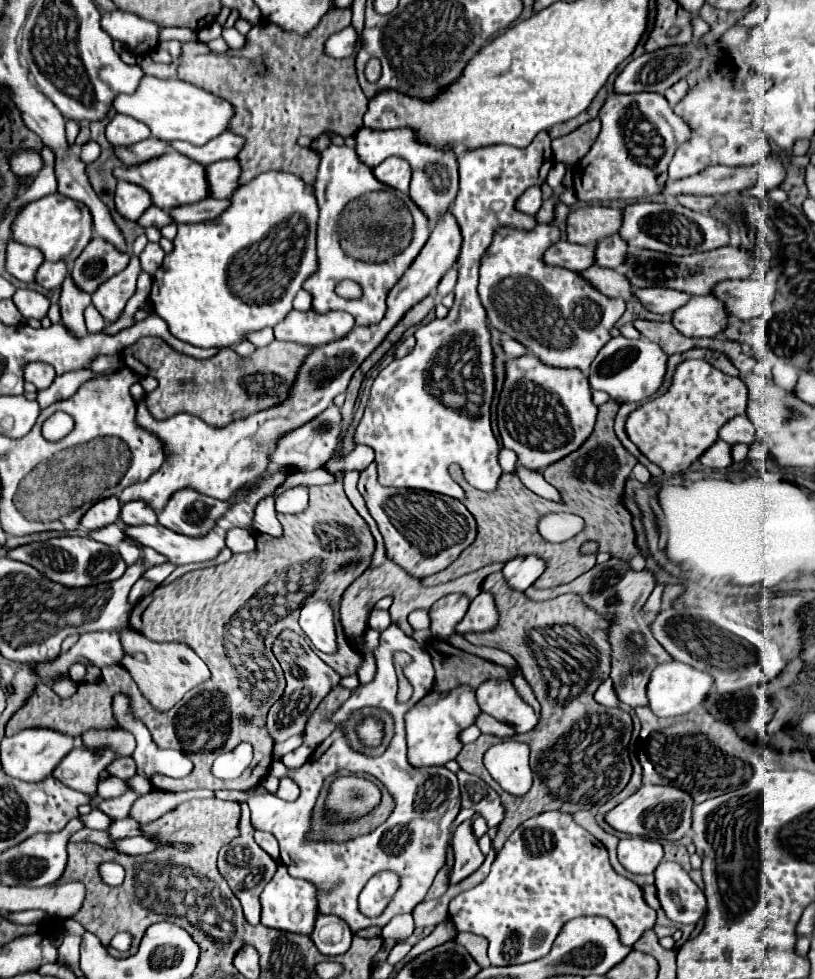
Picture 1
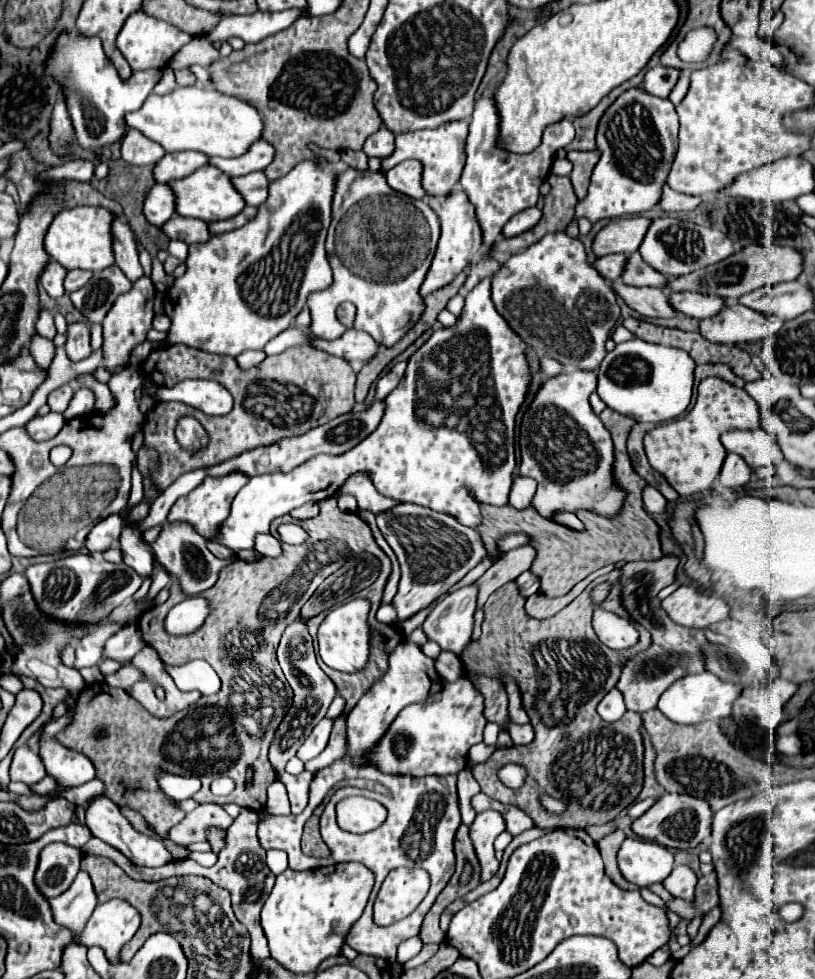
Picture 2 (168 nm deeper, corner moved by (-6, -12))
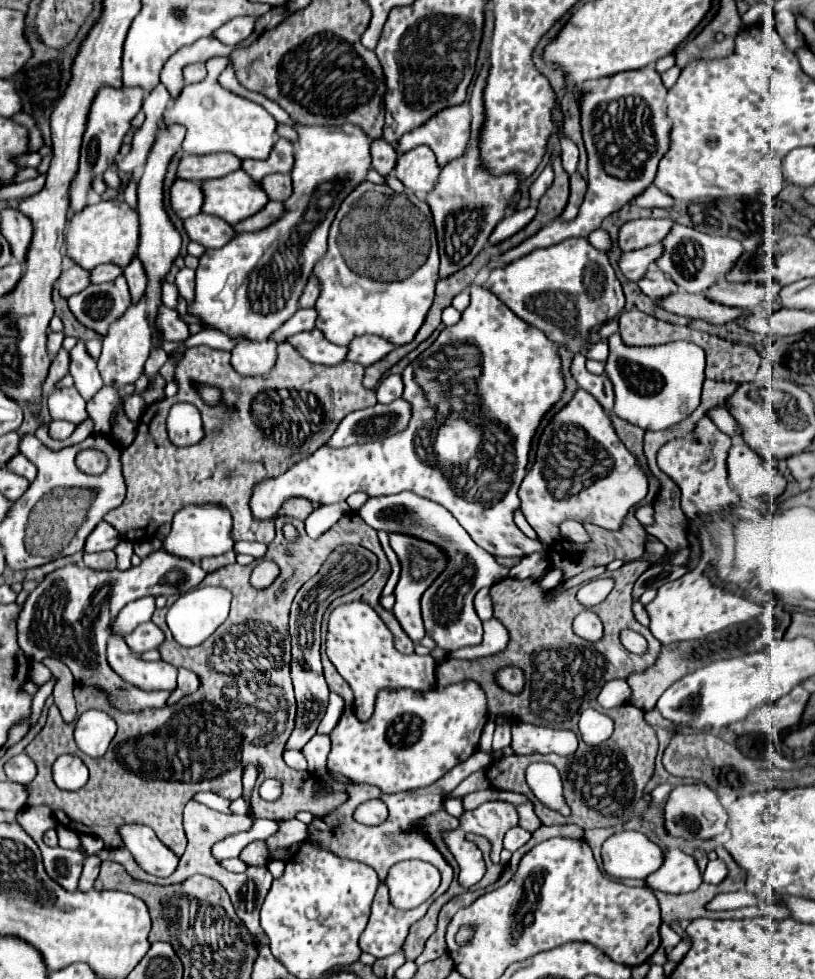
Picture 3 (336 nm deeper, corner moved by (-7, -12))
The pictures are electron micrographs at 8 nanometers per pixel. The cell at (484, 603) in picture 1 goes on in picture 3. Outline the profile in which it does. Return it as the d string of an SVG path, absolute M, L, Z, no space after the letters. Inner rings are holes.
M484 587L479 590L474 598L474 607L482 622L493 617L492 600L489 591L489 588Z

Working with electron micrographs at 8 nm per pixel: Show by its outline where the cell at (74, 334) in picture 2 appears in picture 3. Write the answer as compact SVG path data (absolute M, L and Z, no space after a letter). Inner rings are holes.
M77 340L75 348L69 354L71 354L69 372L75 378L75 388L85 400L89 400L103 386L103 380L97 370L97 362L89 356L83 340Z

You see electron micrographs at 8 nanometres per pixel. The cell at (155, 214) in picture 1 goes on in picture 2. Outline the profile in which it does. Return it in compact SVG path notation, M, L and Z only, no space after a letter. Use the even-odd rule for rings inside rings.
M172 216L162 230L170 236L170 240L182 240L186 244L196 244L196 242L206 242L210 240L210 230L204 220L196 218L186 218L186 216Z

